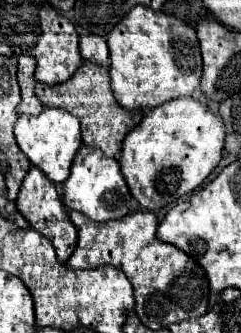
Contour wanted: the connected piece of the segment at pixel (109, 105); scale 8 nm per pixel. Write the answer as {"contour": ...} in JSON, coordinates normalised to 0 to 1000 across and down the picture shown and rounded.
{"contour":[[[353,183],[295,237],[245,249],[245,255],[145,249],[145,285],[162,291],[162,303],[187,321],[270,327],[270,333],[303,339],[311,351],[328,351],[344,429],[378,435],[378,441],[411,441],[452,471],[494,471],[519,405],[544,387],[560,387],[577,375],[577,363],[593,357],[593,333],[519,327],[477,303],[461,261],[452,261],[452,207],[427,195],[394,195],[386,183]]]}

